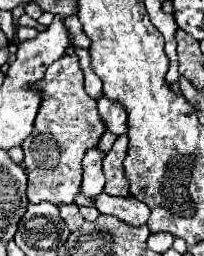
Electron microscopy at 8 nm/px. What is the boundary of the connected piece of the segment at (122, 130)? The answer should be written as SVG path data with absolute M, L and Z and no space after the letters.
M102 96L98 100L98 112L102 118L102 124L106 126L108 132L122 136L126 134L126 112L124 108L118 108L118 104L106 100L106 96Z

